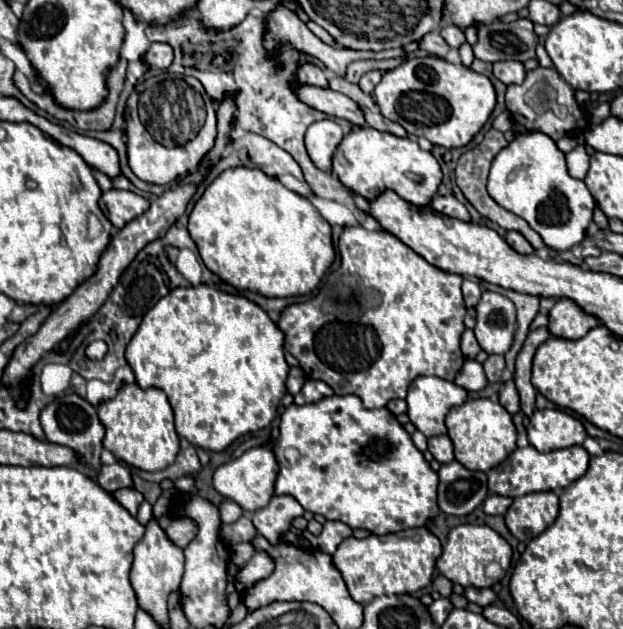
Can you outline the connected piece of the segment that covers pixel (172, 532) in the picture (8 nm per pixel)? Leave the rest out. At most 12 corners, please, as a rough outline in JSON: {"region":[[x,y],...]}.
{"region":[[173,519],[165,529],[169,541],[181,549],[195,537],[197,523]]}

